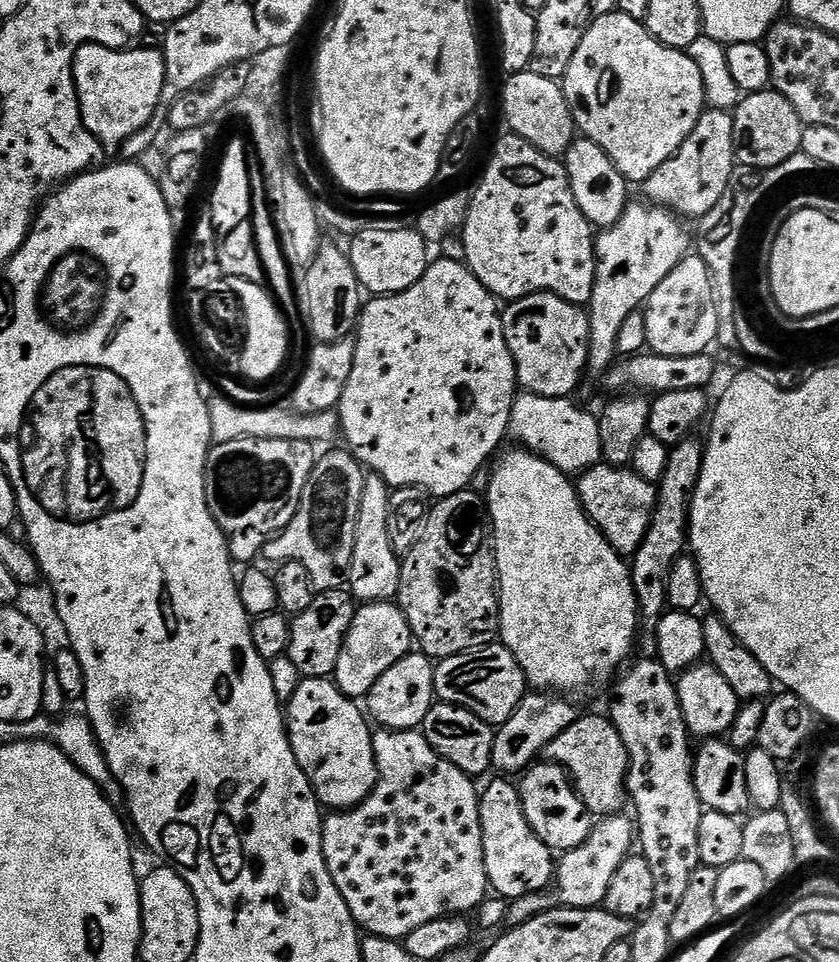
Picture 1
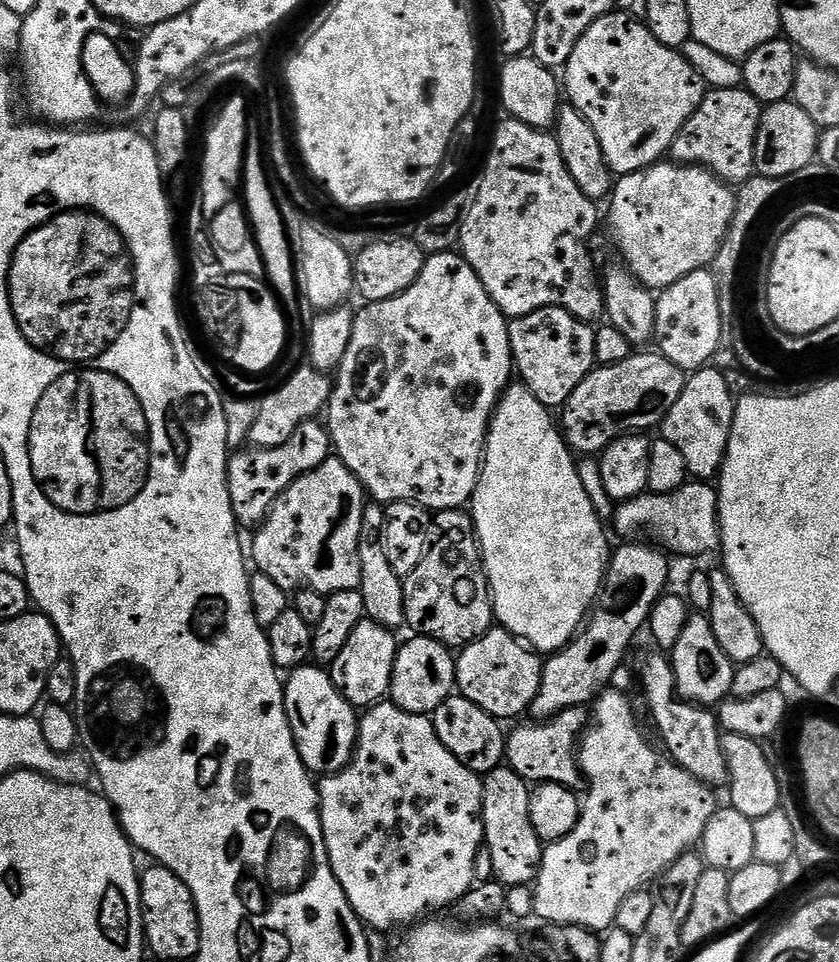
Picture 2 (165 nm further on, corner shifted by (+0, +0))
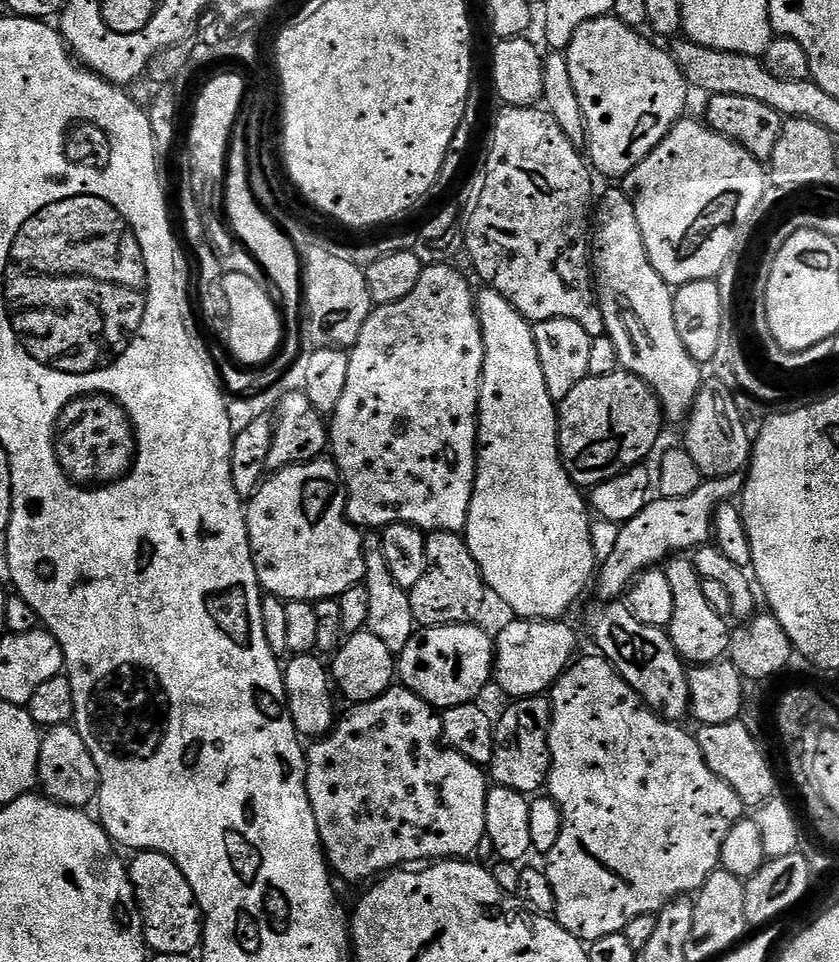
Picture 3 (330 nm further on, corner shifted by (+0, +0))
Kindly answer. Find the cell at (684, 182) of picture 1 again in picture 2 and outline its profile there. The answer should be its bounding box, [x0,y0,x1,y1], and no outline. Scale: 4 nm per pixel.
[670,86,764,186]

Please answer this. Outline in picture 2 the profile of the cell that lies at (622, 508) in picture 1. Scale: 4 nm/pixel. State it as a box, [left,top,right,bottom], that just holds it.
[610,482,720,556]

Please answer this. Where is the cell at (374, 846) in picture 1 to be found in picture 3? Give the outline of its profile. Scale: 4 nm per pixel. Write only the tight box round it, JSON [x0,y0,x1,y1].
[306,686,490,882]

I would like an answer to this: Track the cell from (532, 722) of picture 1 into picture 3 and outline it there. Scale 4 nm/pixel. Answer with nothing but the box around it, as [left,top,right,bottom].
[598,474,745,602]

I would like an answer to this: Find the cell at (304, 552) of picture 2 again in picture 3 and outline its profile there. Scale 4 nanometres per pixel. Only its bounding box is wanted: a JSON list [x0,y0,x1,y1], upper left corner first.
[246,458,364,600]

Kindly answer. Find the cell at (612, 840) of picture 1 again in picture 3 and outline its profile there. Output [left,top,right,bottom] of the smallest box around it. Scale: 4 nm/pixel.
[546,654,746,942]

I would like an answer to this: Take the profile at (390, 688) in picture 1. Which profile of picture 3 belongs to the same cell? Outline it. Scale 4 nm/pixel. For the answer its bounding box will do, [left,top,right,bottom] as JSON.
[398,623,494,710]

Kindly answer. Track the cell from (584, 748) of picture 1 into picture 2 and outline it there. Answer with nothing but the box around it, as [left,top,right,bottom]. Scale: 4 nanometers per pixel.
[504,706,590,790]

